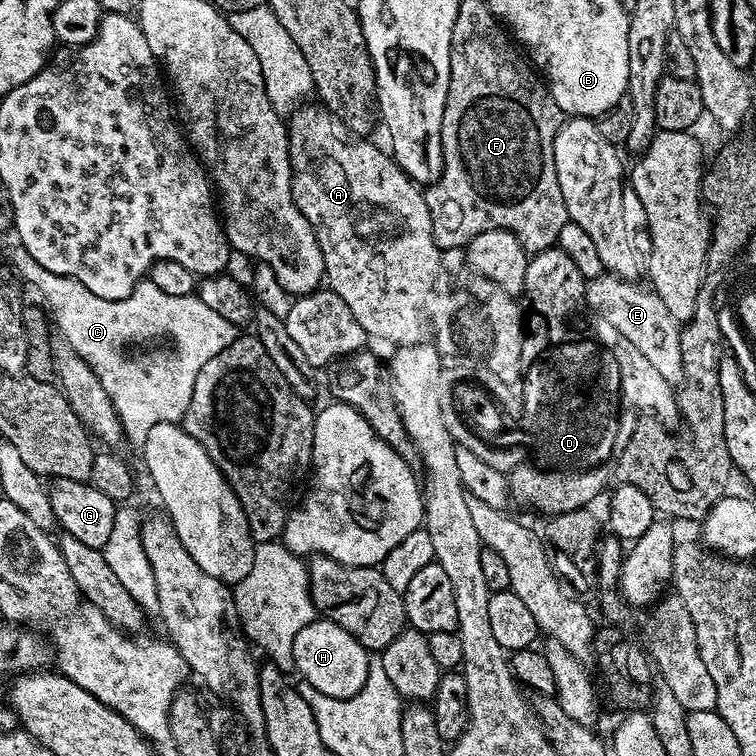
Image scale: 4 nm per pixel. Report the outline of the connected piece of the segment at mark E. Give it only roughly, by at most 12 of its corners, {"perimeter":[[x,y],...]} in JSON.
{"perimeter":[[603,274],[584,303],[673,386],[681,325],[651,287]]}

